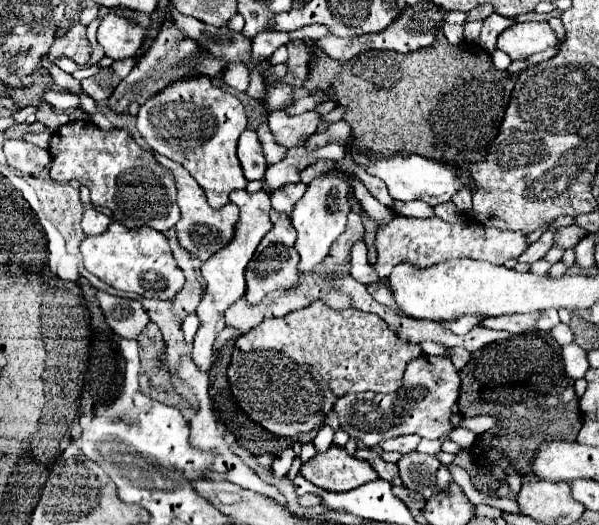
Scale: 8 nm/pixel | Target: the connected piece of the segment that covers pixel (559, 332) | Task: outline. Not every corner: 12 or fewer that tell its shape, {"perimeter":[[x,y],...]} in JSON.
{"perimeter":[[565,324],[551,330],[561,346],[573,342],[573,332]]}

